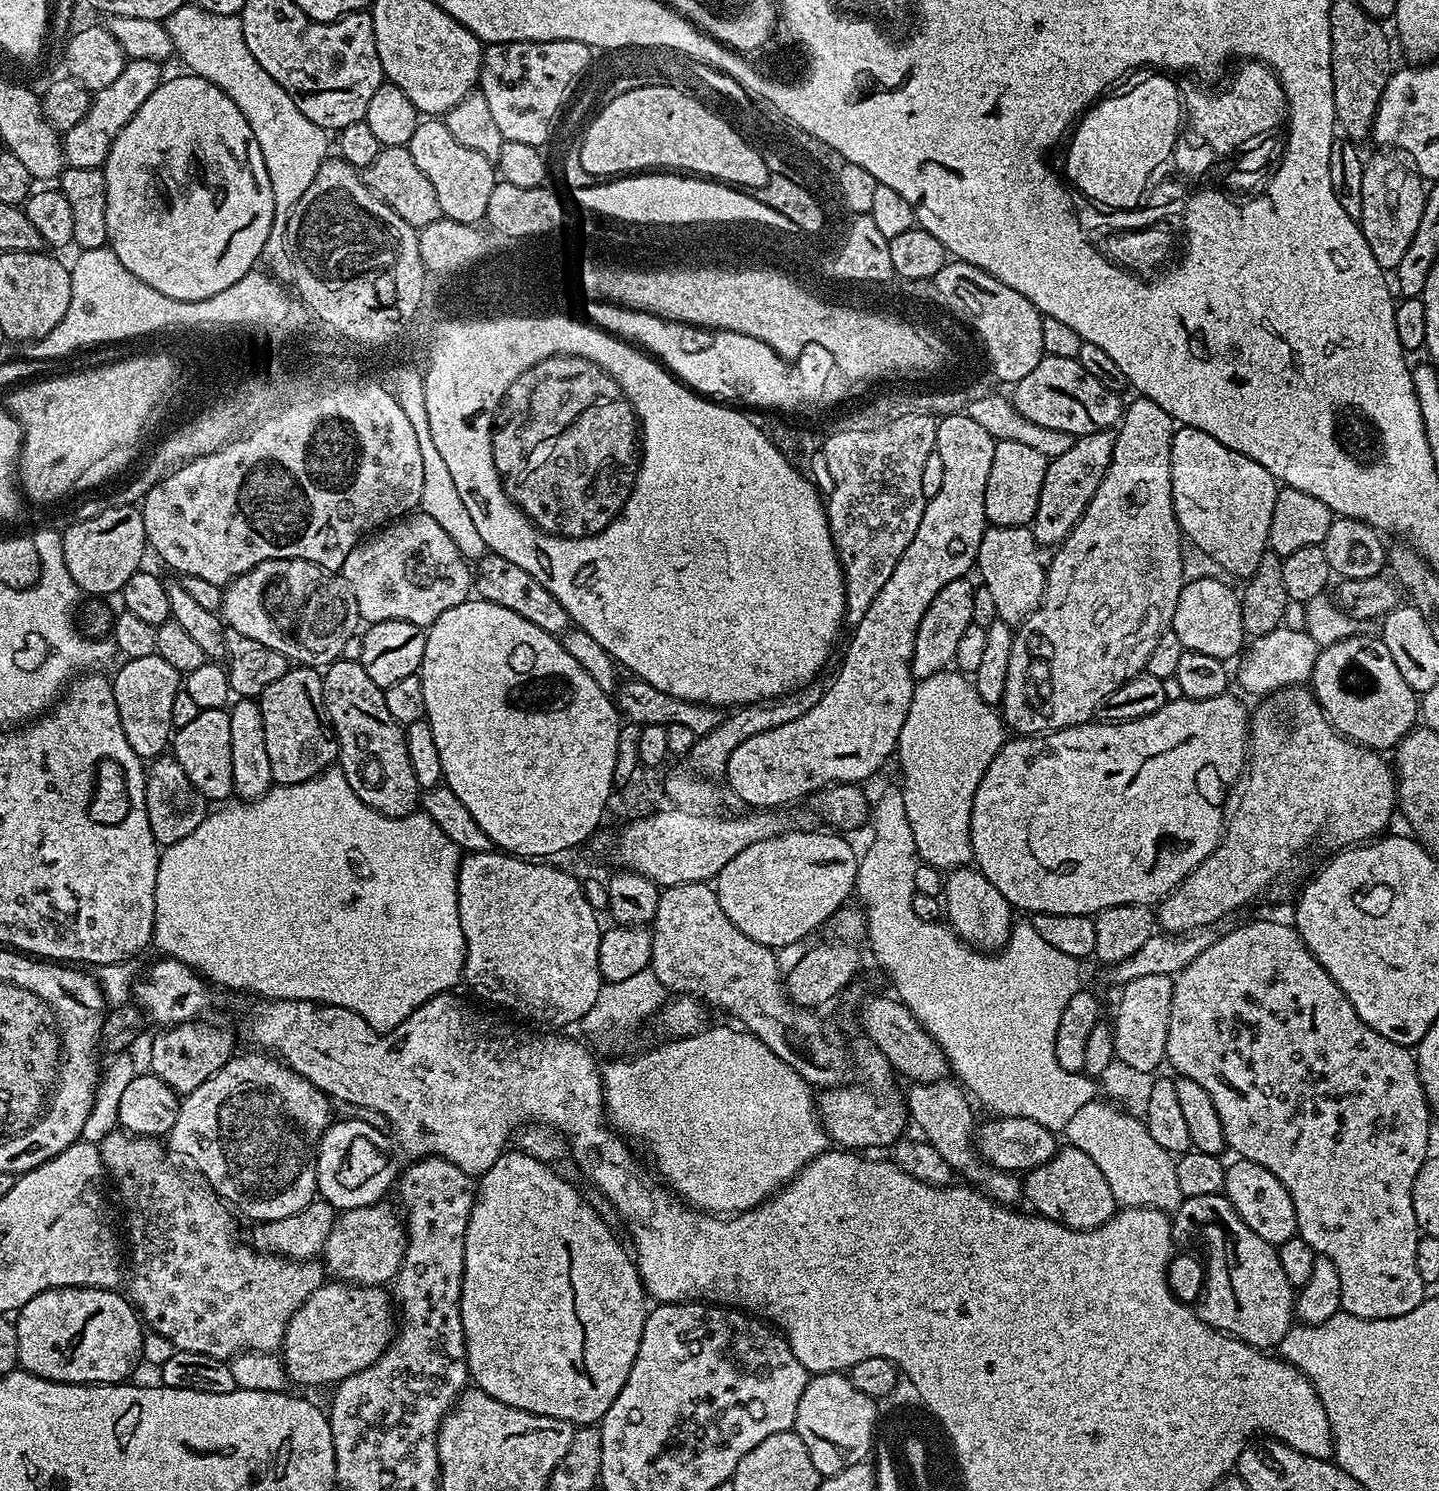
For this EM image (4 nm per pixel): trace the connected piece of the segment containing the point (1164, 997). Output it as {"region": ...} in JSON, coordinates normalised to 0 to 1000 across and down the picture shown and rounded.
{"region":[[[796,653],[794,656],[788,656],[778,663],[778,674],[776,676],[773,696],[776,710],[782,713],[786,717],[803,720],[803,716],[810,713],[814,659],[814,655]]]}

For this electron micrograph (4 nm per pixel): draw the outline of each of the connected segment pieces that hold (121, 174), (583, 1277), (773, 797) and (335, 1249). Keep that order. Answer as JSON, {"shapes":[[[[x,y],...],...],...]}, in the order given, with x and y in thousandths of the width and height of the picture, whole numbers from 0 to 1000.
{"shapes":[[[[127,50],[112,53],[107,63],[96,71],[96,75],[85,85],[76,98],[71,113],[74,119],[74,157],[74,166],[77,166],[82,176],[85,176],[90,184],[99,186],[101,192],[107,192],[107,195],[115,197],[115,200],[138,203],[140,200],[149,200],[149,197],[163,192],[165,186],[179,179],[182,165],[185,165],[185,159],[188,158],[188,152],[190,149],[190,127],[188,125],[188,117],[185,117],[185,109],[182,109],[179,93],[177,93],[177,87],[174,87],[174,82],[168,79],[168,74],[165,74],[165,71],[163,71],[163,68],[160,68],[158,64],[149,55],[140,51]]],[[[351,771],[345,777],[343,782],[341,782],[341,785],[338,785],[338,787],[333,789],[331,794],[331,805],[327,812],[324,822],[322,854],[320,869],[320,884],[322,893],[324,913],[327,928],[341,935],[341,938],[352,940],[352,943],[362,944],[368,948],[393,952],[398,956],[411,956],[420,952],[421,946],[424,946],[427,938],[429,938],[432,930],[435,930],[438,916],[441,916],[441,911],[446,900],[449,867],[448,860],[445,859],[445,852],[442,850],[441,844],[434,835],[434,838],[428,832],[427,828],[423,824],[423,819],[418,818],[411,811],[411,807],[403,803],[402,798],[396,792],[391,791],[386,785],[386,783],[377,781],[365,773]]],[[[671,278],[657,279],[651,284],[650,303],[655,307],[655,326],[649,334],[644,336],[641,350],[638,350],[638,358],[635,358],[635,364],[630,366],[630,372],[624,374],[621,385],[618,385],[616,393],[610,396],[610,401],[605,404],[605,409],[602,409],[599,417],[591,422],[589,438],[587,440],[587,446],[581,457],[571,463],[570,470],[560,476],[557,482],[552,482],[552,484],[546,484],[546,487],[538,487],[538,490],[532,490],[532,492],[524,492],[524,495],[518,495],[518,498],[507,506],[505,528],[513,533],[521,543],[538,543],[541,541],[548,541],[545,539],[550,537],[558,537],[577,526],[597,526],[609,518],[617,507],[622,505],[625,492],[632,476],[635,459],[635,428],[638,425],[641,412],[646,409],[646,404],[652,401],[652,396],[655,396],[657,390],[669,389],[673,386],[673,383],[676,383],[680,366],[682,366],[682,358],[687,351],[684,344],[685,321],[691,310],[692,296],[690,292],[685,291],[684,286],[680,286],[680,283]]],[[[265,806],[243,810],[233,816],[224,839],[224,847],[229,856],[254,864],[274,859],[275,852],[279,849],[281,843],[282,824],[279,816],[278,818],[275,816],[276,811],[273,810],[270,806]]]]}

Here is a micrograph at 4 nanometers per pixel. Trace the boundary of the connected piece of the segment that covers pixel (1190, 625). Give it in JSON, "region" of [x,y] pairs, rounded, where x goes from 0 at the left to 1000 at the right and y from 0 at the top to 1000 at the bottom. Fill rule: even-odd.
{"region":[[[842,386],[826,388],[821,398],[819,398],[819,406],[816,406],[813,423],[819,425],[819,431],[821,431],[823,435],[826,437],[841,439],[841,441],[855,443],[862,440],[866,432],[862,404],[862,400],[860,395],[856,395],[855,392],[850,392]]]}

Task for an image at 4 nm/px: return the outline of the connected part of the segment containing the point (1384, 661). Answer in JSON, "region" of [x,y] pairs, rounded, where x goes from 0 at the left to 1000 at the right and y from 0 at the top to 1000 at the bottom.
{"region":[[[942,425],[923,434],[918,434],[913,445],[910,463],[914,465],[920,481],[930,491],[947,502],[969,502],[973,496],[985,486],[985,465],[980,460],[980,457],[974,455],[972,447],[969,447],[969,441],[966,441],[966,436],[963,436],[961,429],[957,427],[956,429],[953,427]]]}

